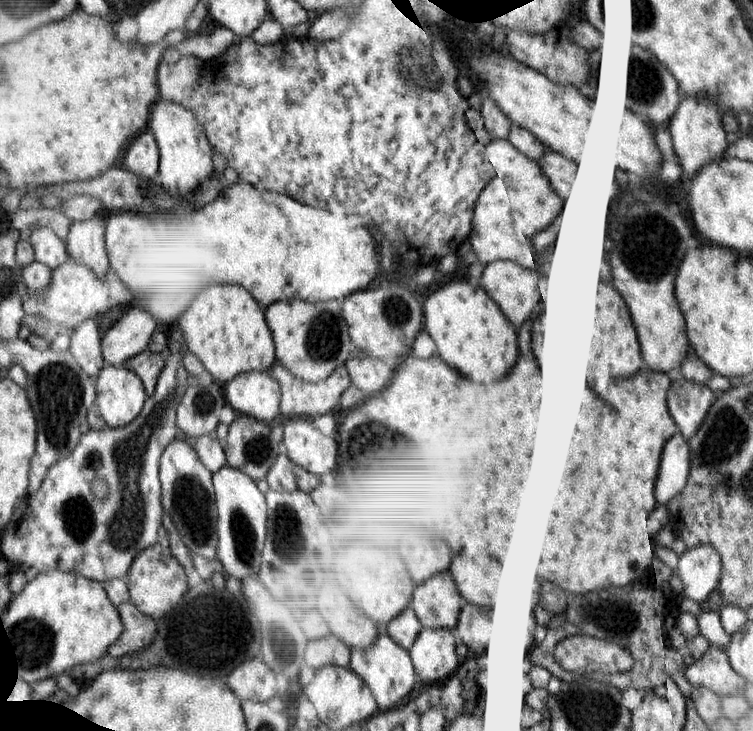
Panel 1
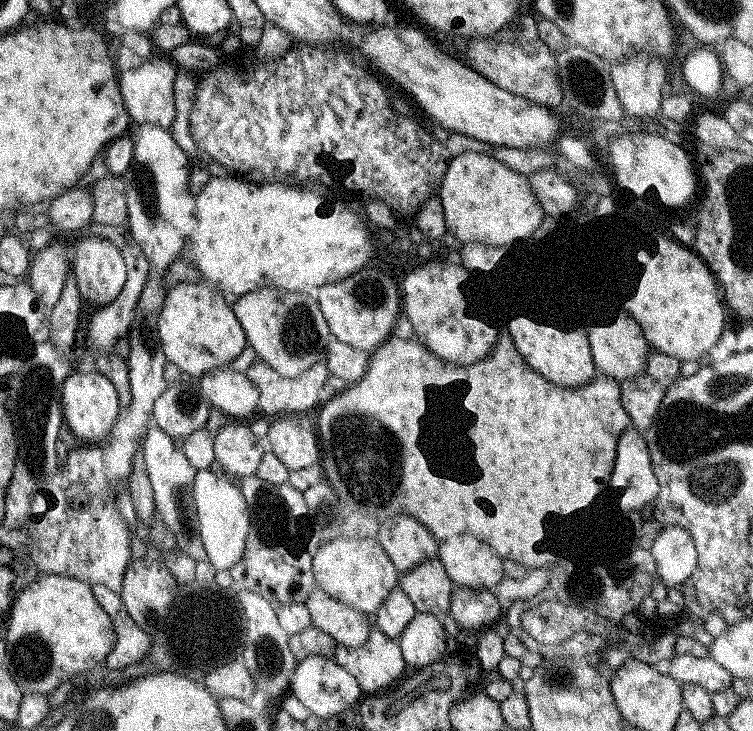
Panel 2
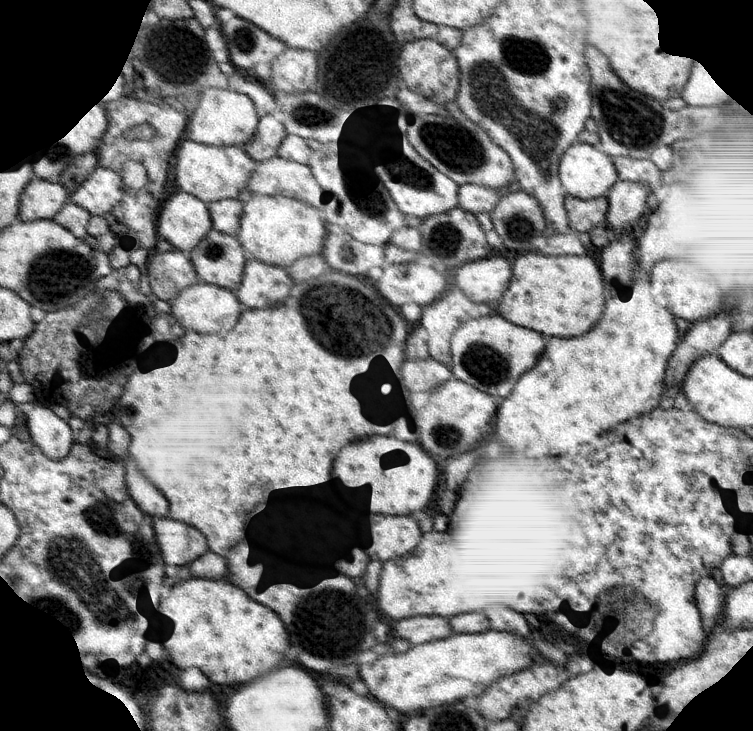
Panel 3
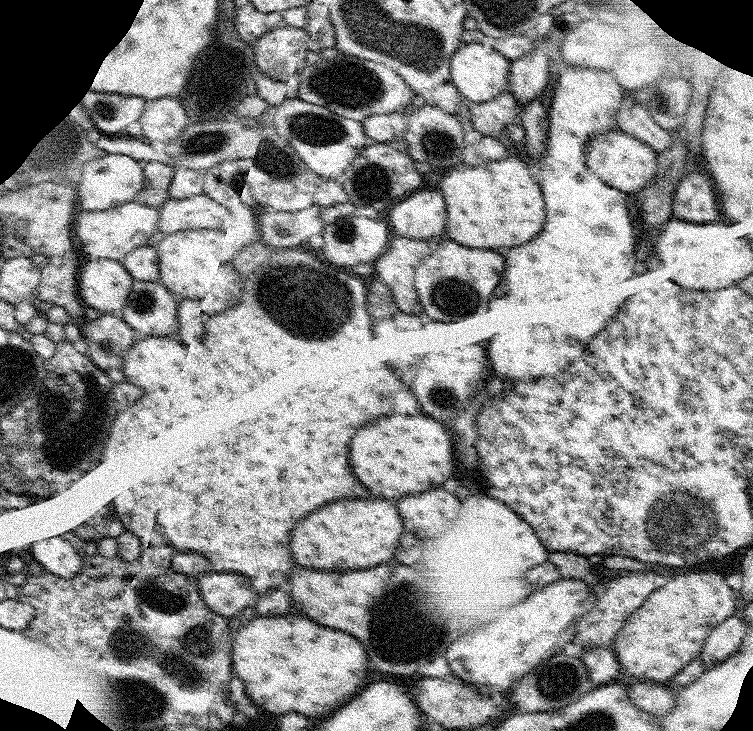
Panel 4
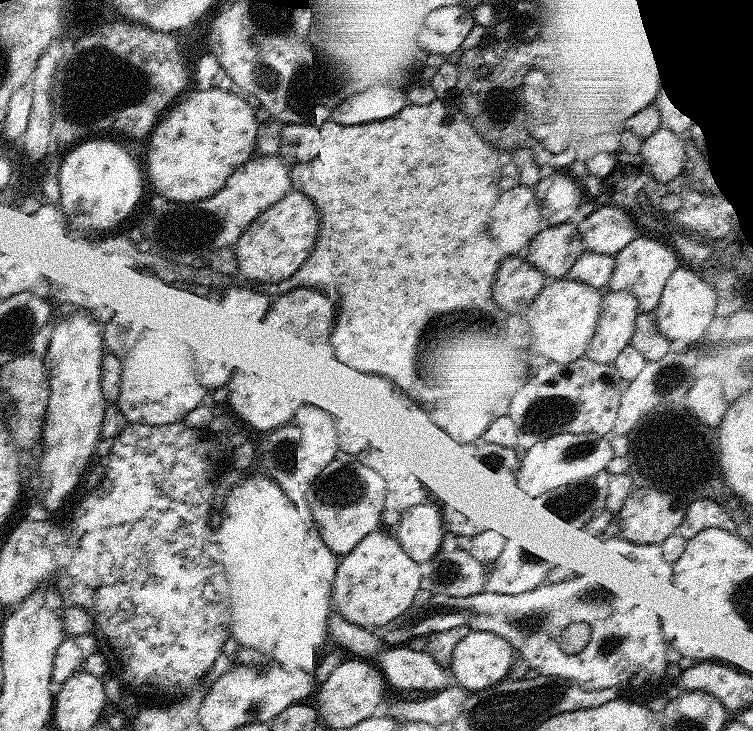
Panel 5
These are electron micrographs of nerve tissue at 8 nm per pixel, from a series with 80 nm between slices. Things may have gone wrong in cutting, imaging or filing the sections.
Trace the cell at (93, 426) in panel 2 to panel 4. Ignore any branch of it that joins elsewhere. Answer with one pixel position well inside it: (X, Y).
(477, 72)

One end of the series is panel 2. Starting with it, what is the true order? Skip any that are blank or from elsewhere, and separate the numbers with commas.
2, 5, 1, 3, 4

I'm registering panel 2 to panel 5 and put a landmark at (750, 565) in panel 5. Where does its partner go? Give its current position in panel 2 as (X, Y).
(67, 663)

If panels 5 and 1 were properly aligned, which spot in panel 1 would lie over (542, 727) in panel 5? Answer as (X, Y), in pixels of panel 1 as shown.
(32, 424)

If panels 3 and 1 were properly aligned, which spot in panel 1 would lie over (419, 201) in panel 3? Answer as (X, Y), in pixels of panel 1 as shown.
(251, 494)

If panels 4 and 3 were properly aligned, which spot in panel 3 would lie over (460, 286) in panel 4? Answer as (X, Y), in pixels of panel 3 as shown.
(496, 358)

